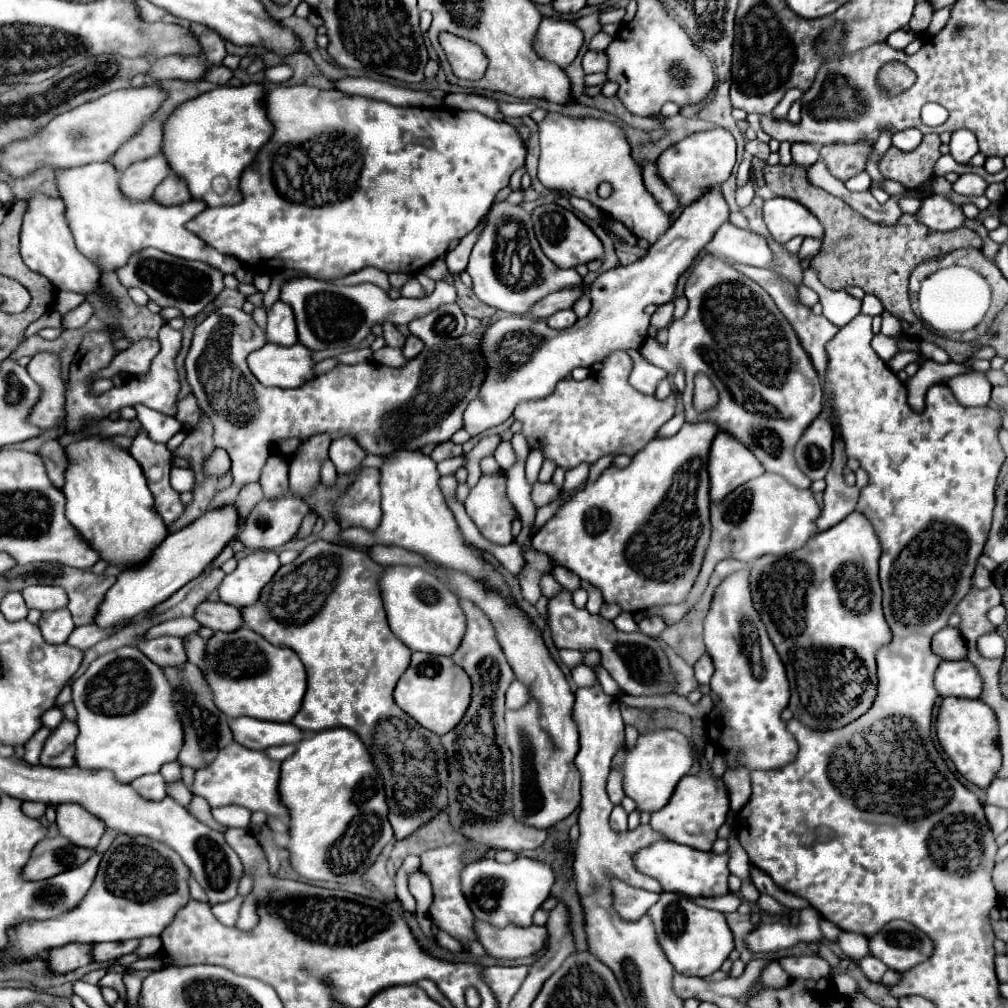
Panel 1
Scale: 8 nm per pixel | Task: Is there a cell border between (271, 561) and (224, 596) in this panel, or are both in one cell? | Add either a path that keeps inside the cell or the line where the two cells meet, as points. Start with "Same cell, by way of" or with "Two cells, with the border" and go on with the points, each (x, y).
Same cell, by way of (248, 580)

